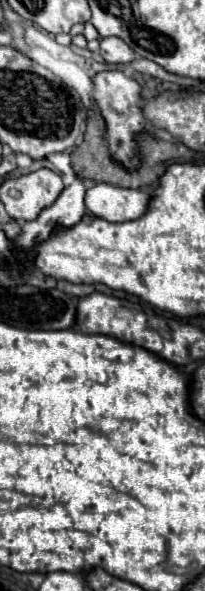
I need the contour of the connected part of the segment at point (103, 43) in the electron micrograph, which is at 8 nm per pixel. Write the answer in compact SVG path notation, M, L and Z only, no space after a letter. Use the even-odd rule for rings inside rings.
M116 36L100 40L100 56L108 64L128 64L136 58L134 50L124 40L120 40Z

